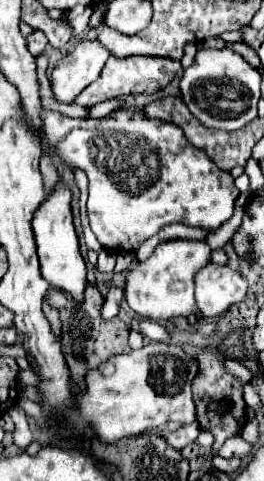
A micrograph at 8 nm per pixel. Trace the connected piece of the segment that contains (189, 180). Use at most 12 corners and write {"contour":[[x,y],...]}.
{"contour":[[41,110],[41,150],[89,180],[89,226],[135,252],[217,230],[233,176],[177,124]]}

